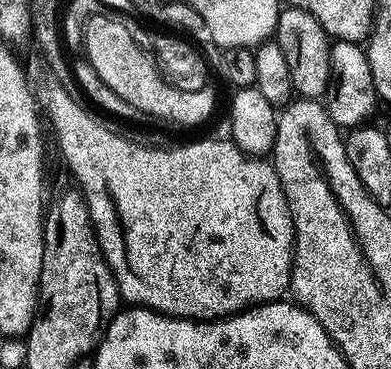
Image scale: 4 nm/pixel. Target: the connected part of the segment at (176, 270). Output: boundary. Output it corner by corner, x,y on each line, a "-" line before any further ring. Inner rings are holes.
34,55
29,62
26,60
23,68
28,76
33,97
37,100
38,110
43,114
48,128
49,125
53,128
53,137
61,148
61,157
77,179
76,186
85,196
89,217
93,220
93,230
97,232
97,242
109,270
113,272
113,278
117,281
117,292
122,302
133,307
153,309
167,317
184,317
190,321
215,321
223,317
232,317
234,313
248,309
254,303
276,301
286,296
293,275
293,216
289,214
289,204
283,195
279,175
268,160
243,152
232,140
220,141
217,137
209,137
206,141
189,141
186,145
175,146
173,150
152,149
149,145
140,145
139,142
116,133
111,126
104,125
91,110
84,109
76,101
77,97
67,91
64,80
58,74
50,72
40,56

